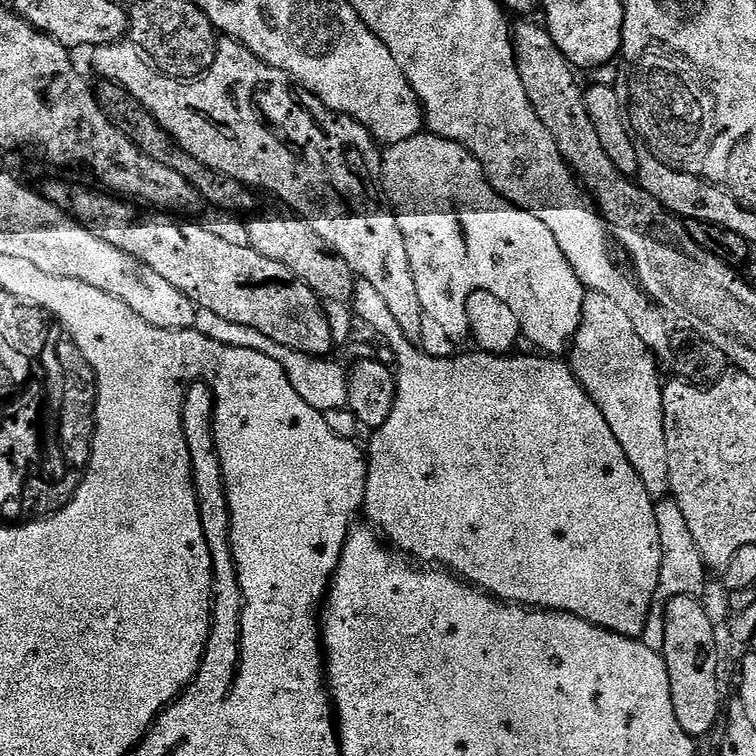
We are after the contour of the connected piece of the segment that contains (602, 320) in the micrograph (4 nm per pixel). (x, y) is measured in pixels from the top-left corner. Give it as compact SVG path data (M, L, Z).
M589 291L584 297L580 325L570 345L570 367L574 375L602 410L602 418L614 430L618 446L630 458L630 466L642 478L649 497L664 498L669 495L668 475L670 454L666 454L666 434L662 414L664 384L656 369L657 357L638 338L634 322L626 313L601 292Z

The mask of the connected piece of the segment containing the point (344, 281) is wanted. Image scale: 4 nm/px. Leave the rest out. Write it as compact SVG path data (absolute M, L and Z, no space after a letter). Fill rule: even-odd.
M295 214L287 215L264 216L261 220L250 221L247 243L258 254L288 266L298 279L301 279L310 290L318 295L321 301L333 300L336 304L347 305L356 289L357 277L352 267L328 247L328 244L313 230L307 220Z

